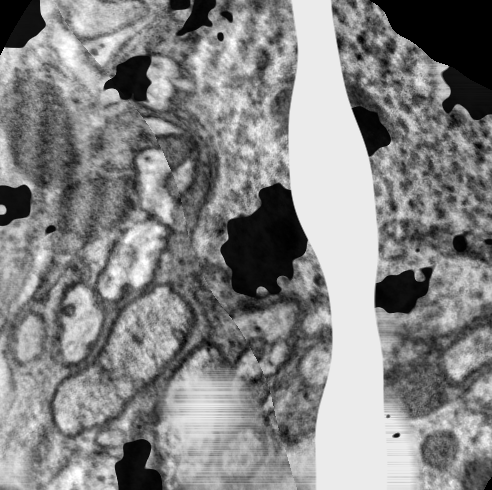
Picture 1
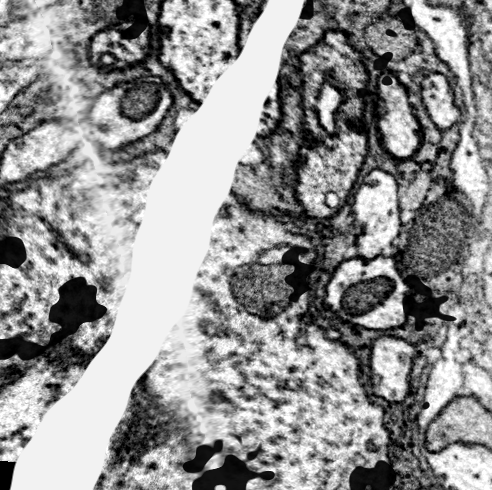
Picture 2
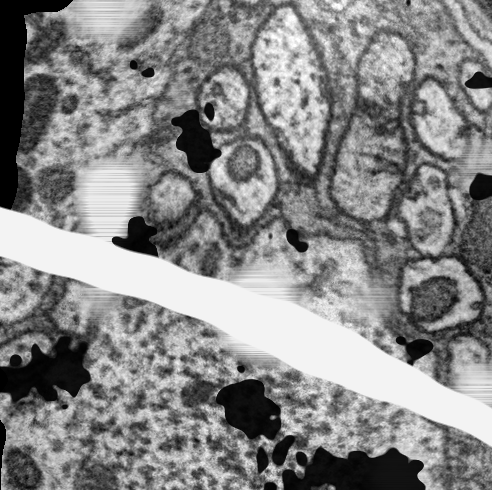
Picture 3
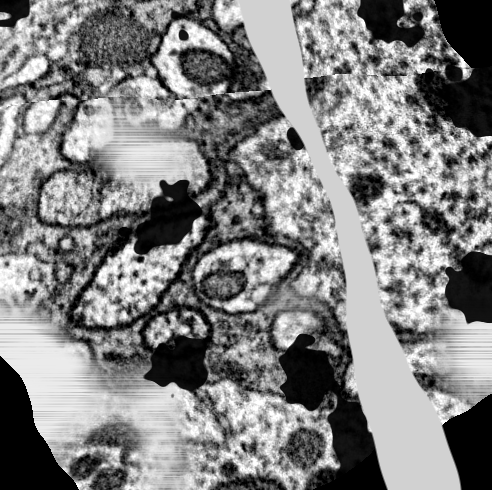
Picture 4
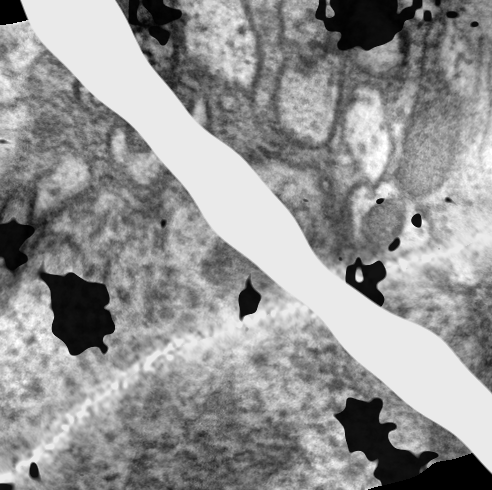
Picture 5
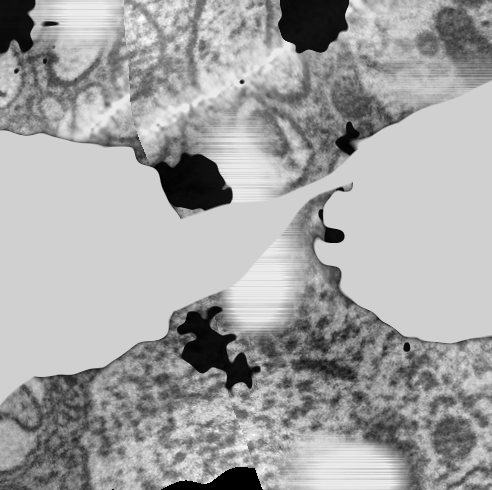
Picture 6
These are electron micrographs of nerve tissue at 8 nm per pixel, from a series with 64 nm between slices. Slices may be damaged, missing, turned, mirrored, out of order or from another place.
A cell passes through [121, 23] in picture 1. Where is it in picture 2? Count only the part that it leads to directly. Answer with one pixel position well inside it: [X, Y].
[465, 422]

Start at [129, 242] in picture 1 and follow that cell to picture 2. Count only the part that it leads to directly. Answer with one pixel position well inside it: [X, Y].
[375, 205]

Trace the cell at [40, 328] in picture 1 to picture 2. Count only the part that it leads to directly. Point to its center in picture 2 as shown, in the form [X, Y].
[437, 92]

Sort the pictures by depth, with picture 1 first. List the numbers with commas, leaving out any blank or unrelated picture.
1, 4, 3, 6, 5, 2

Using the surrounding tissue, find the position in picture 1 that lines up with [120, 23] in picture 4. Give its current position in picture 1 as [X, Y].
[84, 192]

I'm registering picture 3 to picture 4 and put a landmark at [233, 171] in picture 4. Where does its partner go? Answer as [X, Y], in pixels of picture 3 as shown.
[335, 233]

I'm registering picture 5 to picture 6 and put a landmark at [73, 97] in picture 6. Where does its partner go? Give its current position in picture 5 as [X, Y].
[383, 98]

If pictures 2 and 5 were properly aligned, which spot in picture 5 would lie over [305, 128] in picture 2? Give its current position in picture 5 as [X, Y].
[284, 63]

